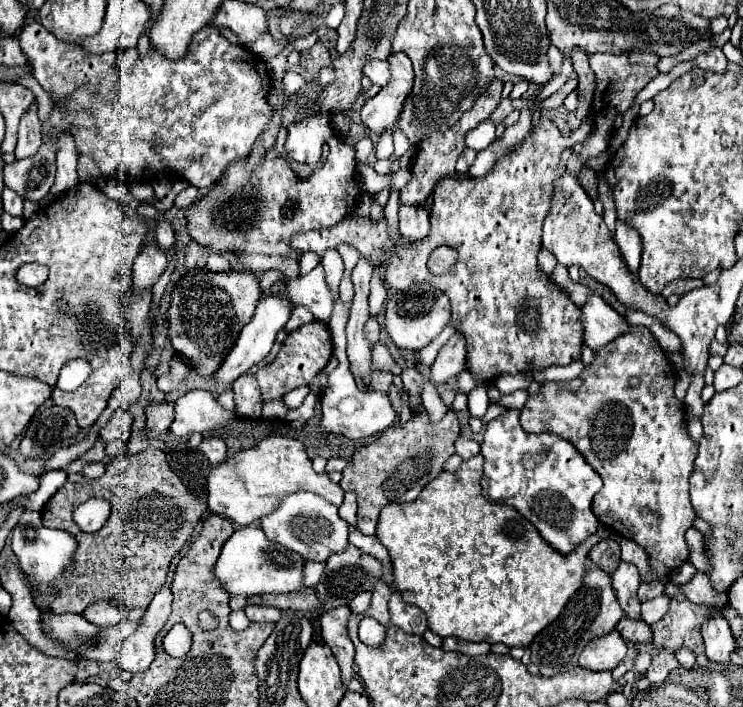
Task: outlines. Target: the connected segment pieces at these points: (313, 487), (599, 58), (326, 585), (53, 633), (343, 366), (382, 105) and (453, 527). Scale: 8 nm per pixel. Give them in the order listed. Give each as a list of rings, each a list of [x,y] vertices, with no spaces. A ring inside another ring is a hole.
[[[273,435],[263,439],[257,447],[241,451],[235,457],[225,459],[219,465],[211,465],[207,473],[207,489],[209,489],[209,511],[231,519],[237,525],[251,525],[273,507],[277,507],[279,499],[295,493],[295,491],[311,491],[319,497],[325,497],[329,503],[339,507],[343,503],[343,489],[333,483],[327,473],[315,473],[311,461],[305,453],[305,447],[297,439]]]
[[[591,53],[589,55],[589,65],[593,67],[597,87],[593,96],[591,107],[591,121],[593,121],[593,129],[589,133],[589,137],[583,141],[583,149],[579,153],[579,161],[581,165],[585,165],[589,159],[599,157],[605,149],[607,149],[607,141],[609,141],[609,133],[615,131],[615,117],[627,113],[627,109],[631,109],[635,105],[635,97],[637,93],[653,79],[659,75],[657,67],[649,67],[649,65],[639,65],[639,63],[631,63],[629,55],[613,55],[613,53]]]
[[[347,545],[341,553],[329,555],[327,565],[325,565],[325,571],[323,571],[323,577],[321,577],[321,581],[315,587],[317,589],[317,597],[321,601],[321,607],[315,609],[315,611],[307,611],[305,617],[307,619],[317,619],[317,617],[321,617],[323,613],[327,613],[327,611],[331,611],[335,607],[349,605],[355,599],[357,593],[373,591],[375,583],[379,583],[379,581],[385,581],[383,579],[383,565],[381,565],[381,561],[373,559],[371,555],[361,553],[353,545]]]
[[[45,613],[45,615],[41,615],[41,627],[43,627],[43,633],[45,633],[47,639],[61,643],[67,651],[77,653],[79,659],[97,661],[97,663],[113,661],[119,655],[121,643],[129,635],[133,635],[139,629],[139,625],[141,625],[141,621],[121,621],[121,623],[111,625],[111,627],[99,627],[95,623],[85,621],[81,615],[73,615],[73,613],[63,613],[63,615]]]
[[[337,301],[338,313],[335,314],[334,306],[331,307],[331,323],[327,319],[331,337],[334,346],[333,356],[338,360],[339,365],[333,373],[329,373],[329,387],[325,389],[323,397],[321,397],[321,403],[323,403],[323,419],[321,419],[321,425],[327,433],[341,433],[349,439],[361,439],[361,437],[371,437],[375,433],[381,433],[385,431],[387,427],[393,425],[395,421],[395,409],[391,405],[391,399],[387,393],[381,393],[381,391],[361,391],[355,381],[353,381],[353,375],[351,375],[351,369],[349,369],[349,361],[347,361],[346,347],[347,340],[345,335],[345,327],[349,319],[350,307],[347,307]]]
[[[395,53],[389,55],[387,61],[391,65],[391,81],[385,87],[381,87],[381,91],[375,97],[367,99],[361,109],[363,123],[377,135],[383,135],[385,131],[397,131],[397,121],[401,117],[403,103],[411,93],[415,79],[413,65],[407,55]]]
[[[477,455],[463,461],[457,471],[443,471],[413,503],[385,505],[381,509],[377,537],[389,551],[397,591],[401,591],[405,603],[417,605],[427,615],[427,625],[435,635],[487,641],[491,645],[503,643],[509,649],[527,647],[541,629],[557,619],[567,599],[581,587],[587,553],[595,543],[603,541],[603,537],[595,533],[585,539],[581,549],[573,551],[573,555],[557,555],[519,511],[483,499],[479,485],[481,475],[483,459]]]

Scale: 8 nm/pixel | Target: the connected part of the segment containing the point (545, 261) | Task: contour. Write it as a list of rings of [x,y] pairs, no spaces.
[[[541,249],[539,251],[539,271],[549,277],[555,267],[557,267],[557,259],[553,259],[553,255],[549,255],[549,251]]]

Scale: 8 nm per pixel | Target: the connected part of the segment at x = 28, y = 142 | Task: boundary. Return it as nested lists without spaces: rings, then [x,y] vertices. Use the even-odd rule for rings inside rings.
[[[33,103],[33,107],[21,119],[15,157],[27,159],[33,153],[37,153],[39,145],[41,145],[41,125],[39,125],[39,119],[37,119],[37,103]]]

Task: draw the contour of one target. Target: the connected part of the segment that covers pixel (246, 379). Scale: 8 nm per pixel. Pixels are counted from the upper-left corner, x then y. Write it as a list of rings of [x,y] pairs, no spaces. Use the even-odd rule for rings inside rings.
[[[245,373],[237,381],[233,381],[233,393],[237,401],[237,415],[239,417],[249,417],[249,419],[259,419],[261,417],[261,389],[259,383],[253,375]]]

